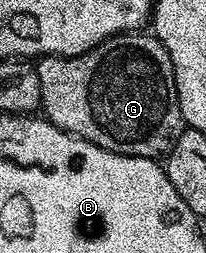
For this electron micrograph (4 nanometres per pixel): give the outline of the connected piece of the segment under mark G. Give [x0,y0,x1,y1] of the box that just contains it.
[36,34,184,158]

